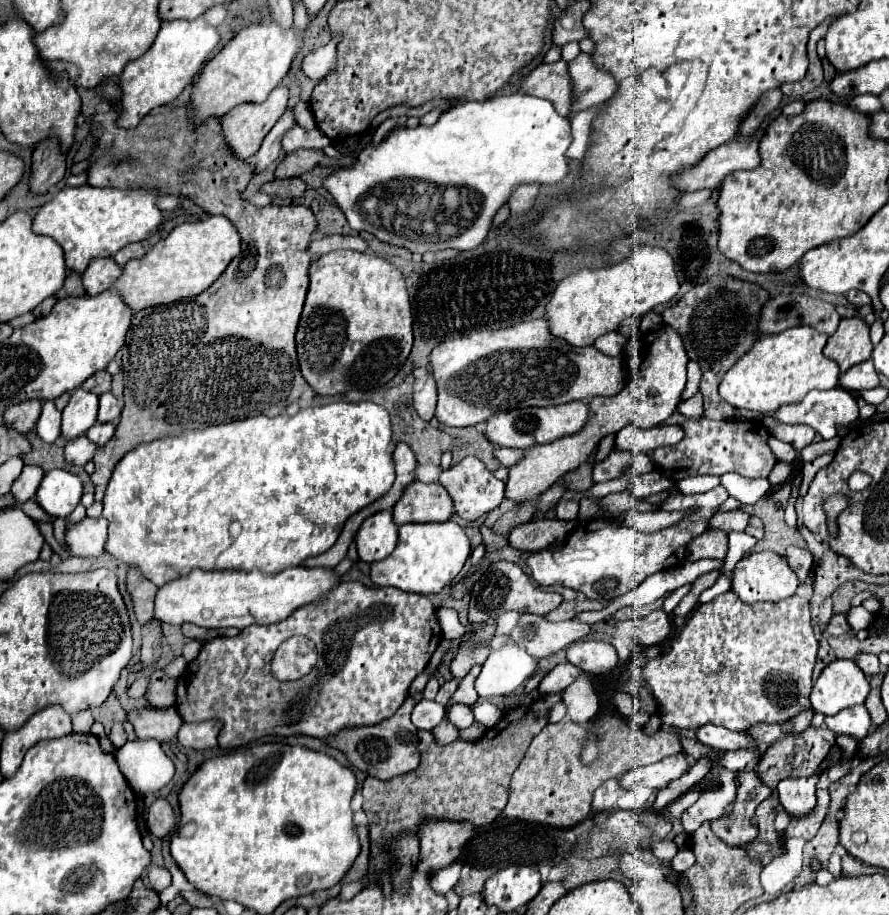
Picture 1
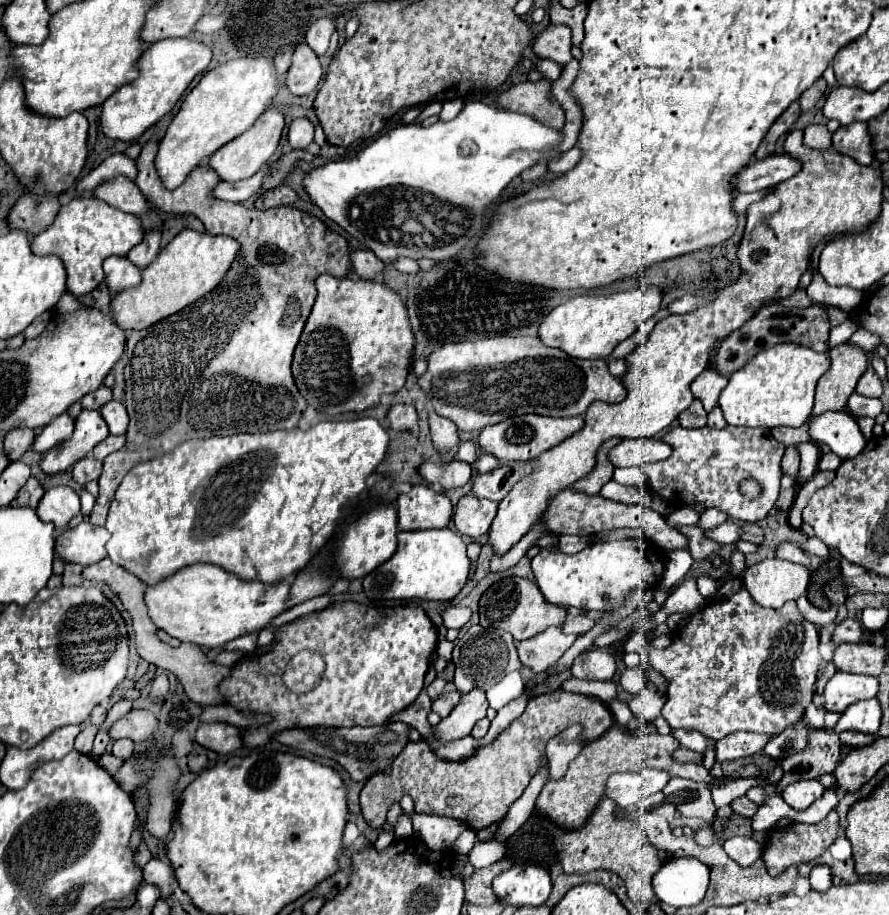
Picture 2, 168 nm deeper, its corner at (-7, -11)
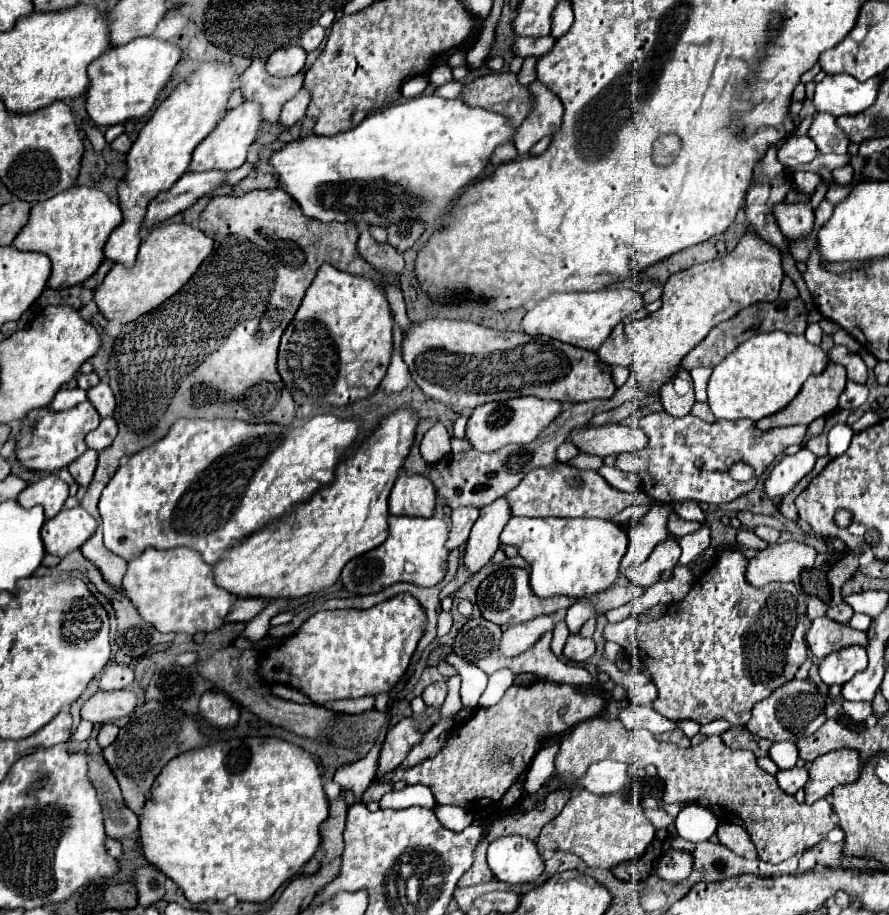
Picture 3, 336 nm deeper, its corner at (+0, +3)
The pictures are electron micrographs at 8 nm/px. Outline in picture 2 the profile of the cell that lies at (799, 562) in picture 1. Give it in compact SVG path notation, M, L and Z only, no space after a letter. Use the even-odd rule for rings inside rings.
M780 543L776 547L776 557L786 559L786 561L796 561L796 563L802 563L802 565L810 565L810 559L802 553L802 549L792 545L792 543Z

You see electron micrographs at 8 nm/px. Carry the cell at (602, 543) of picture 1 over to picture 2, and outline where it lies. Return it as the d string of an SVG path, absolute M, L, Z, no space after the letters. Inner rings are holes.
M544 533L536 547L540 553L532 559L532 573L536 583L544 595L544 599L552 605L564 607L580 607L588 611L610 611L624 601L624 595L630 589L640 585L652 587L660 581L666 557L662 551L654 551L654 563L638 549L636 539L622 541L606 541L594 543L580 553L566 555L558 547L558 537L552 533Z

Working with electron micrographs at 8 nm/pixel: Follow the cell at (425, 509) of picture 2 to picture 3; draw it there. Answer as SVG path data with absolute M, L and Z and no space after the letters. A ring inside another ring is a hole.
M399 475L389 497L391 515L431 517L435 511L437 493L431 479L423 475Z

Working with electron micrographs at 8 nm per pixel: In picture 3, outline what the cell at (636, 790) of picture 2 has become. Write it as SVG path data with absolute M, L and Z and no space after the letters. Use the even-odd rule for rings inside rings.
M613 759L597 761L587 769L587 773L577 783L595 795L619 793L631 785L629 765Z

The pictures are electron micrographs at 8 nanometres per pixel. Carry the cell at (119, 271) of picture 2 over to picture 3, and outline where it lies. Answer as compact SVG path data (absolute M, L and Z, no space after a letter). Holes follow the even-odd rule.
M209 61L203 63L199 67L199 71L191 73L185 81L181 81L175 91L157 107L157 111L153 113L153 117L147 121L147 125L141 129L139 137L135 139L131 151L127 153L127 177L125 181L119 185L119 207L123 211L123 223L109 235L107 243L105 243L105 257L113 263L121 263L125 267L133 267L135 259L137 259L137 251L141 245L141 221L145 217L145 209L149 205L149 201L161 193L167 191L189 167L191 155L195 151L195 147L219 125L219 121L225 117L227 113L227 101L233 95L233 91L239 87L239 73L235 65L229 65L225 61L217 63L217 61Z

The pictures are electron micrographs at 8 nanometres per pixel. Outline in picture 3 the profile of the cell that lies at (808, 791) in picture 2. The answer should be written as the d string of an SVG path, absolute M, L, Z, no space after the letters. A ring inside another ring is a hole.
M791 767L791 769L783 769L777 773L777 783L779 787L789 793L789 795L795 795L809 779L809 773L807 769L799 769L799 767Z

